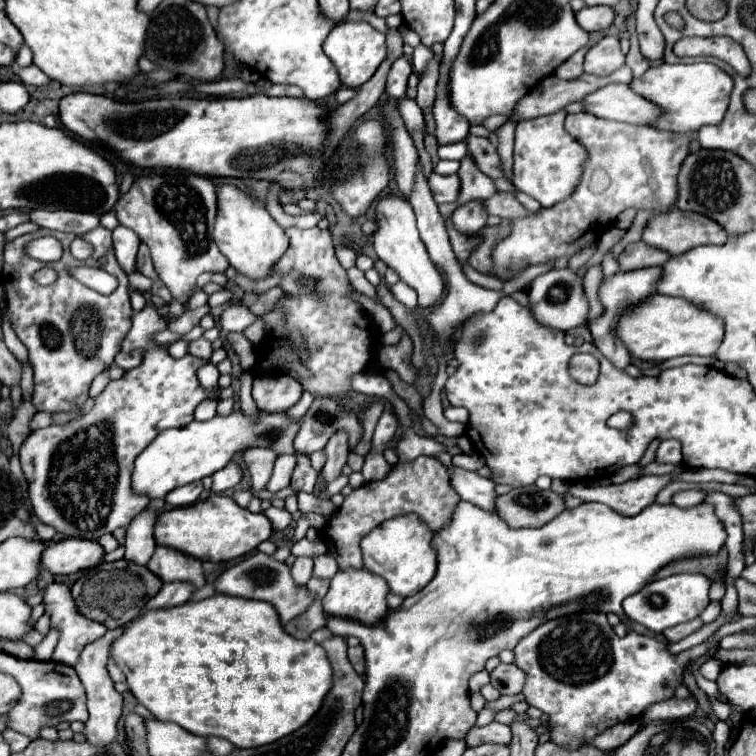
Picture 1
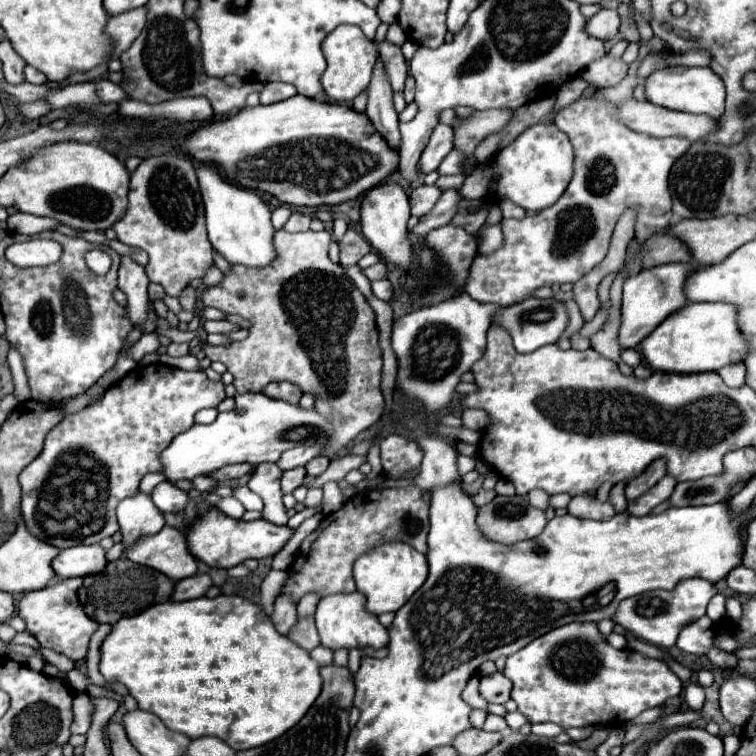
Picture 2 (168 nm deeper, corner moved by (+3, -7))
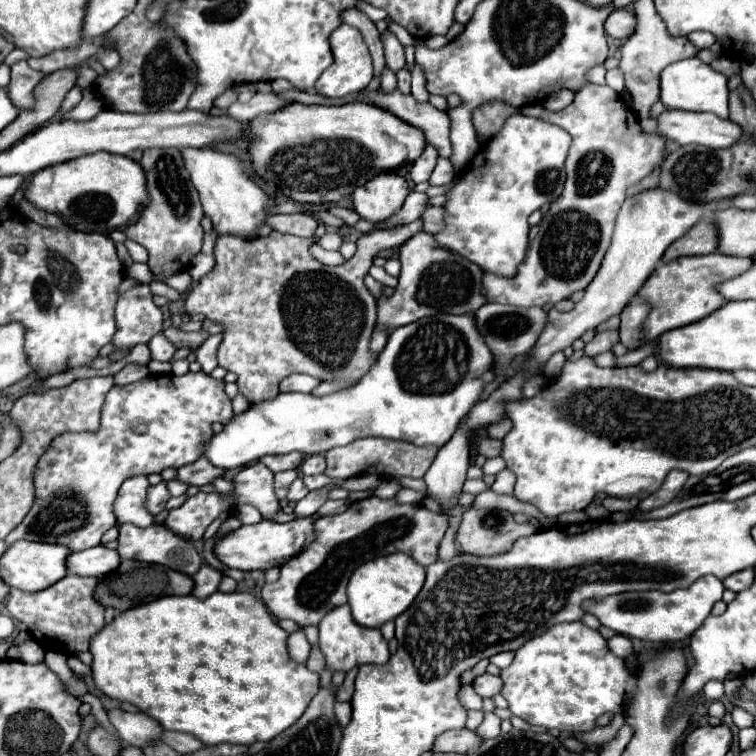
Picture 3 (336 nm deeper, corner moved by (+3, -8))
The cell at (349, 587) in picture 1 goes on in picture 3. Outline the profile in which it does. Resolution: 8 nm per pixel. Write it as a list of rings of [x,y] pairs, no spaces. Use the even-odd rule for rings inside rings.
[[[349,604],[337,606],[335,610],[329,610],[323,620],[319,622],[319,648],[325,656],[327,666],[335,670],[349,672],[353,666],[361,664],[385,664],[389,660],[389,648],[387,640],[383,638],[379,628],[365,628],[353,622]]]

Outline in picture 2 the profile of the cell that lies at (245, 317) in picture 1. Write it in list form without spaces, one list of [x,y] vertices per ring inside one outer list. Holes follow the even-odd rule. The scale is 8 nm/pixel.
[[[203,321],[203,329],[207,333],[227,333],[227,331],[235,331],[239,327],[229,321]]]

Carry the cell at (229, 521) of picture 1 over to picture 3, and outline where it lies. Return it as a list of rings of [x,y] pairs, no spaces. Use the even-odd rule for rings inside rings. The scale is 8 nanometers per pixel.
[[[299,518],[287,524],[279,524],[273,520],[261,520],[257,524],[249,524],[249,526],[241,526],[233,532],[223,534],[215,546],[213,552],[215,556],[227,566],[227,568],[239,568],[239,570],[267,570],[273,566],[281,566],[283,562],[287,562],[291,556],[299,554],[303,550],[303,546],[313,540],[313,522],[311,518]]]

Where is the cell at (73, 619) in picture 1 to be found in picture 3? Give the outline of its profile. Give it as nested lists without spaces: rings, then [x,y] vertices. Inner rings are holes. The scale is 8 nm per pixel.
[[[67,574],[63,580],[59,580],[51,588],[45,588],[35,594],[11,588],[7,598],[7,610],[11,618],[27,626],[27,632],[35,642],[53,640],[53,642],[39,642],[43,650],[73,656],[77,652],[87,652],[89,638],[93,638],[105,626],[103,622],[105,608],[97,604],[93,598],[95,586],[97,586],[97,578],[81,578],[75,574]]]

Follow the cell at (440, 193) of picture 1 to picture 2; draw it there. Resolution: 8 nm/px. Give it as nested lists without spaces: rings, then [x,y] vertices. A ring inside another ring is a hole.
[[[419,185],[411,191],[409,195],[409,203],[411,203],[411,215],[415,217],[423,217],[425,213],[429,213],[435,205],[435,201],[441,197],[441,189],[437,189],[435,185]]]

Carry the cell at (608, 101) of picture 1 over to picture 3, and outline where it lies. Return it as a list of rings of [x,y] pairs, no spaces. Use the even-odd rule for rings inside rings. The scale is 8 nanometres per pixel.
[[[663,110],[657,118],[657,134],[681,146],[699,144],[707,148],[729,148],[741,138],[741,128],[711,112]]]

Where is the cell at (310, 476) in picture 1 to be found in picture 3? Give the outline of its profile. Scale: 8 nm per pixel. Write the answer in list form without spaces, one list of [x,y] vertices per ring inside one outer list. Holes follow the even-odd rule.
[[[287,470],[287,472],[277,472],[275,474],[275,494],[279,500],[283,500],[287,496],[287,490],[291,486],[291,482],[299,478],[297,470]]]

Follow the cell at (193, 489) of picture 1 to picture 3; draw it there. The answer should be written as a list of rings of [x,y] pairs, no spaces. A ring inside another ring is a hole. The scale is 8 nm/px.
[[[159,482],[157,486],[149,486],[149,492],[147,492],[147,508],[153,516],[161,514],[165,510],[165,504],[167,500],[171,498],[165,482]]]

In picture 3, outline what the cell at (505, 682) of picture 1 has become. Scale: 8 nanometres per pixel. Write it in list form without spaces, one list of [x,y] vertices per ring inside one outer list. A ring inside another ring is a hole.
[[[481,674],[475,678],[473,688],[479,696],[483,698],[493,698],[497,694],[501,694],[503,690],[503,680],[499,676],[491,676],[491,674]]]

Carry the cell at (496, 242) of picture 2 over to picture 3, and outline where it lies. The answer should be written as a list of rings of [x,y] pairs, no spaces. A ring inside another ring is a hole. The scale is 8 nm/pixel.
[[[525,114],[511,116],[479,156],[473,156],[461,180],[447,194],[447,226],[435,234],[439,246],[465,256],[481,270],[513,276],[529,243],[529,214],[563,192],[569,146],[571,136],[563,128]]]

